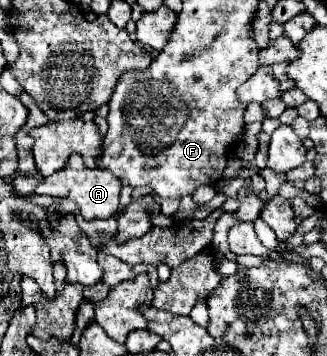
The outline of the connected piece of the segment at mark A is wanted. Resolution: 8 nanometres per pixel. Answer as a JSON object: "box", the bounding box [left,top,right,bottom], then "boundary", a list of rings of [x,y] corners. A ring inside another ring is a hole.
{"box":[35,154,121,220],"boundary":[[[73,154],[67,168],[47,176],[41,180],[41,184],[35,188],[37,194],[47,194],[47,196],[63,196],[63,198],[71,198],[85,220],[95,220],[95,218],[111,218],[117,208],[119,208],[119,192],[121,192],[121,184],[119,178],[113,176],[107,170],[101,168],[87,168],[83,158],[79,154]]]}

